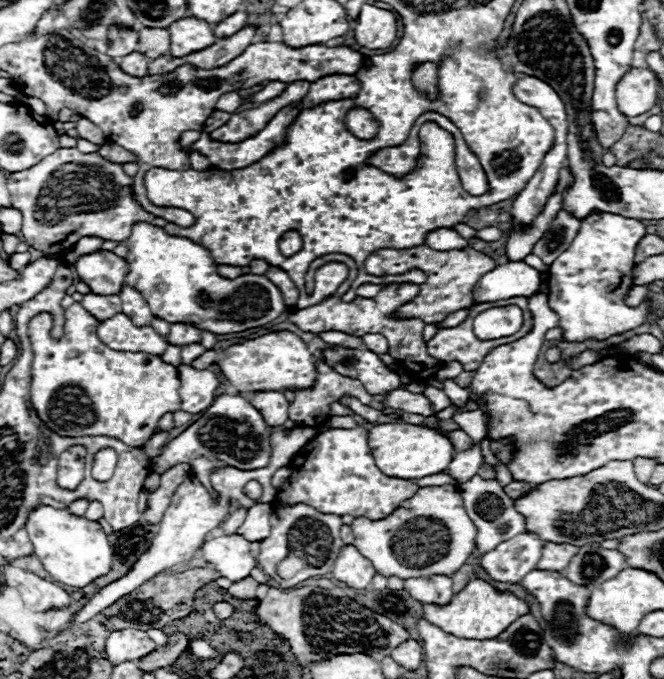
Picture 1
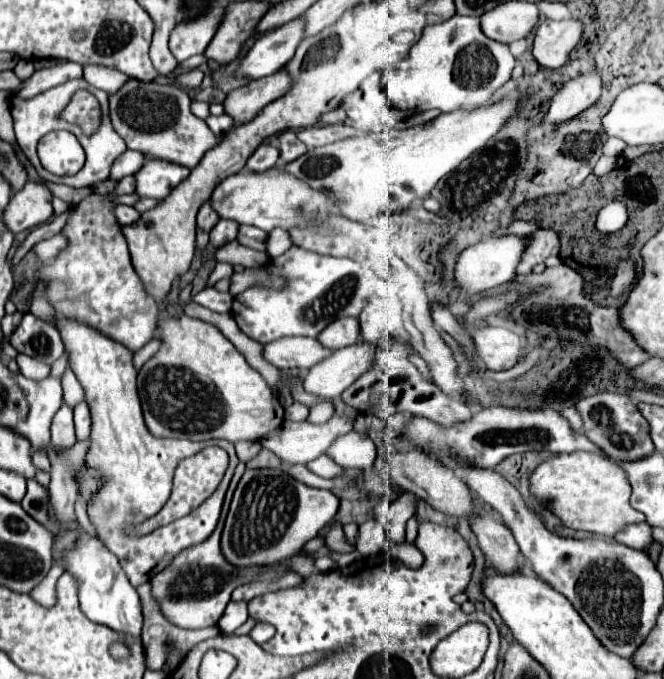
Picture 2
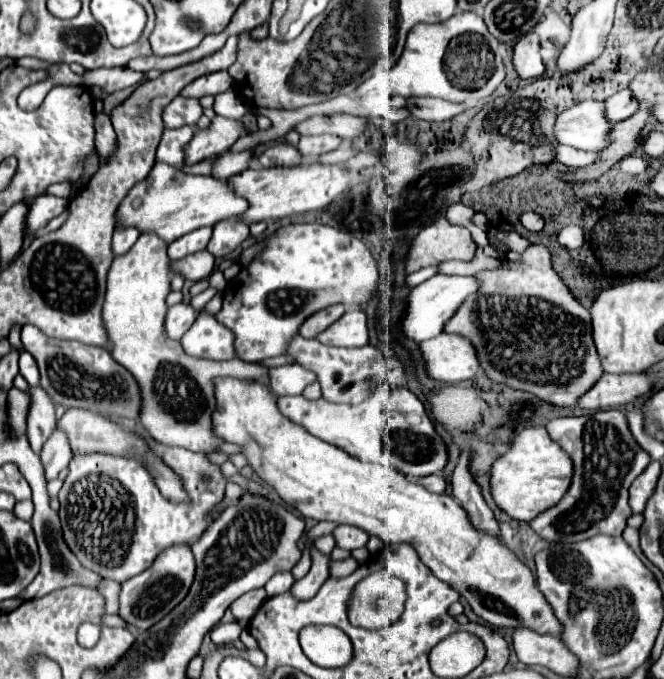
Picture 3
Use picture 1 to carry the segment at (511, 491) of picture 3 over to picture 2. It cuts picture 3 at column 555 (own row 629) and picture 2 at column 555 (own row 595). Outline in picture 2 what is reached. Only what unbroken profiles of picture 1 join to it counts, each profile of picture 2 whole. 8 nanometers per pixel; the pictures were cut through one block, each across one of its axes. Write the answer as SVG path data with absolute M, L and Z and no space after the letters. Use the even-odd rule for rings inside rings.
M590 452L556 454L546 460L534 470L530 490L550 506L564 526L574 530L588 530L614 538L624 526L644 522L644 514L630 506L630 482L624 470Z

